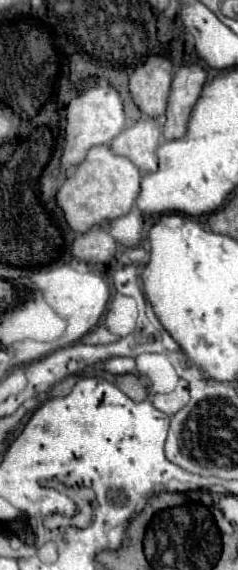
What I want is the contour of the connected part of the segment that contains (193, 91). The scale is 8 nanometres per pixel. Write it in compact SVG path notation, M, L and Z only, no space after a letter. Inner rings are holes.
M200 64L182 66L176 72L172 80L168 108L166 108L166 124L164 124L166 140L178 140L186 134L190 112L202 92L204 82L206 82L206 72Z

